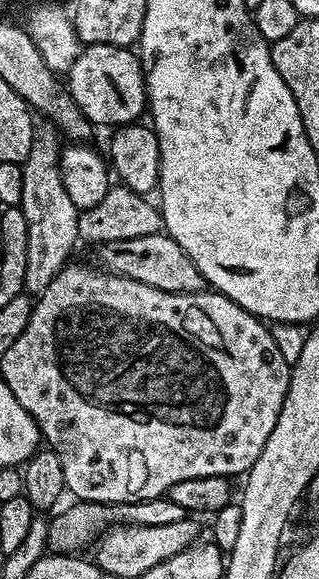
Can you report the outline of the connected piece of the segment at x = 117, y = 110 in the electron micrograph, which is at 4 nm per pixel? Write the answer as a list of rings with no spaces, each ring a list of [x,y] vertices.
[[[89,43],[81,50],[80,56],[66,73],[66,90],[78,105],[78,109],[82,109],[88,122],[93,125],[99,125],[99,123],[123,125],[137,122],[141,118],[140,114],[145,114],[148,102],[148,89],[144,86],[144,68],[137,52],[127,47],[115,47],[101,43]]]

